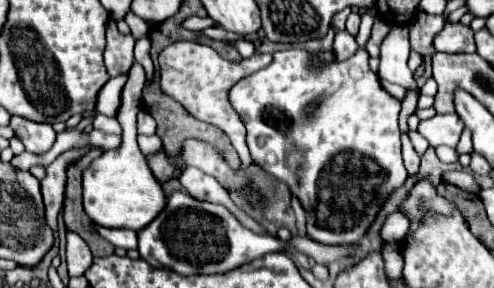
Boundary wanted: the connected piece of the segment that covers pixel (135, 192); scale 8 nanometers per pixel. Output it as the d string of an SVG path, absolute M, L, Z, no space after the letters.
M134 62L128 72L128 82L122 90L122 106L118 112L118 122L124 128L122 144L116 150L106 150L102 156L92 160L92 164L82 174L82 188L84 188L84 212L88 218L106 228L130 228L140 230L150 224L160 208L164 208L164 192L154 178L152 170L148 168L146 158L142 156L138 142L136 142L136 114L142 108L142 88L146 84L144 68Z

